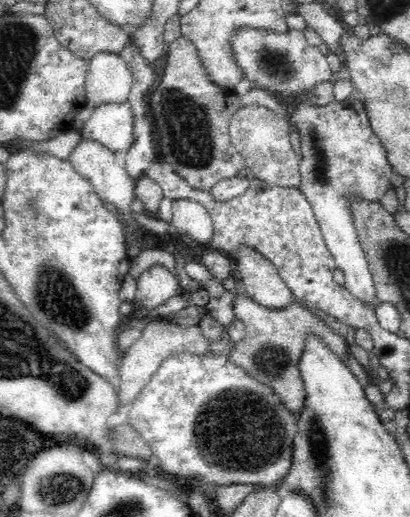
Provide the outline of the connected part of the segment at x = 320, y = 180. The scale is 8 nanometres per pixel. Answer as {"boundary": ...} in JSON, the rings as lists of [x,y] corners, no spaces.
{"boundary":[[[334,101],[324,107],[298,105],[298,109],[286,121],[288,127],[296,125],[300,135],[302,183],[298,189],[312,203],[316,221],[320,223],[324,235],[324,243],[334,255],[336,267],[346,275],[344,285],[348,293],[364,307],[376,307],[378,291],[374,287],[374,273],[370,271],[366,251],[360,245],[356,227],[352,223],[352,207],[348,197],[354,195],[358,201],[370,199],[382,203],[382,197],[392,189],[390,177],[394,173],[394,167],[386,155],[386,147],[382,147],[378,141],[378,135],[374,133],[366,113],[356,113],[344,103]]]}

